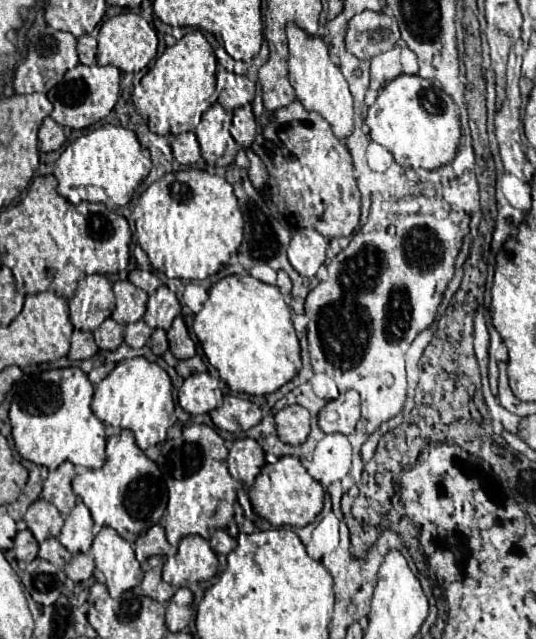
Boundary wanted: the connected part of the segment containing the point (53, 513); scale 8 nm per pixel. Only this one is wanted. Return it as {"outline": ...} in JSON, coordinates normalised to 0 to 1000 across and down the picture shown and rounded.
{"outline":[[[71,779],[52,801],[45,804],[45,814],[52,820],[52,829],[63,836],[71,848],[82,848],[93,839],[108,839],[119,823],[119,808],[108,801],[108,795],[82,779]]]}

